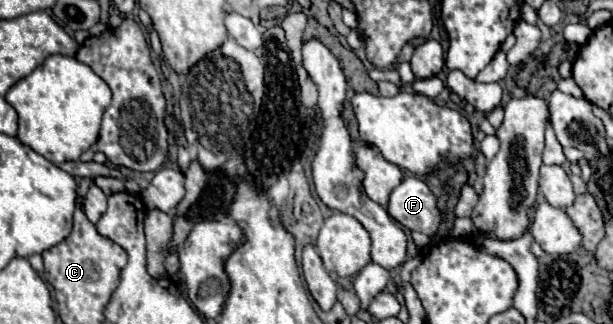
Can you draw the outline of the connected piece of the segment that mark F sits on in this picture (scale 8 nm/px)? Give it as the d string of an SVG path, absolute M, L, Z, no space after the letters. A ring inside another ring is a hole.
M406 176L390 194L388 214L396 218L408 230L434 236L440 226L440 210L436 198L424 180L416 176Z

